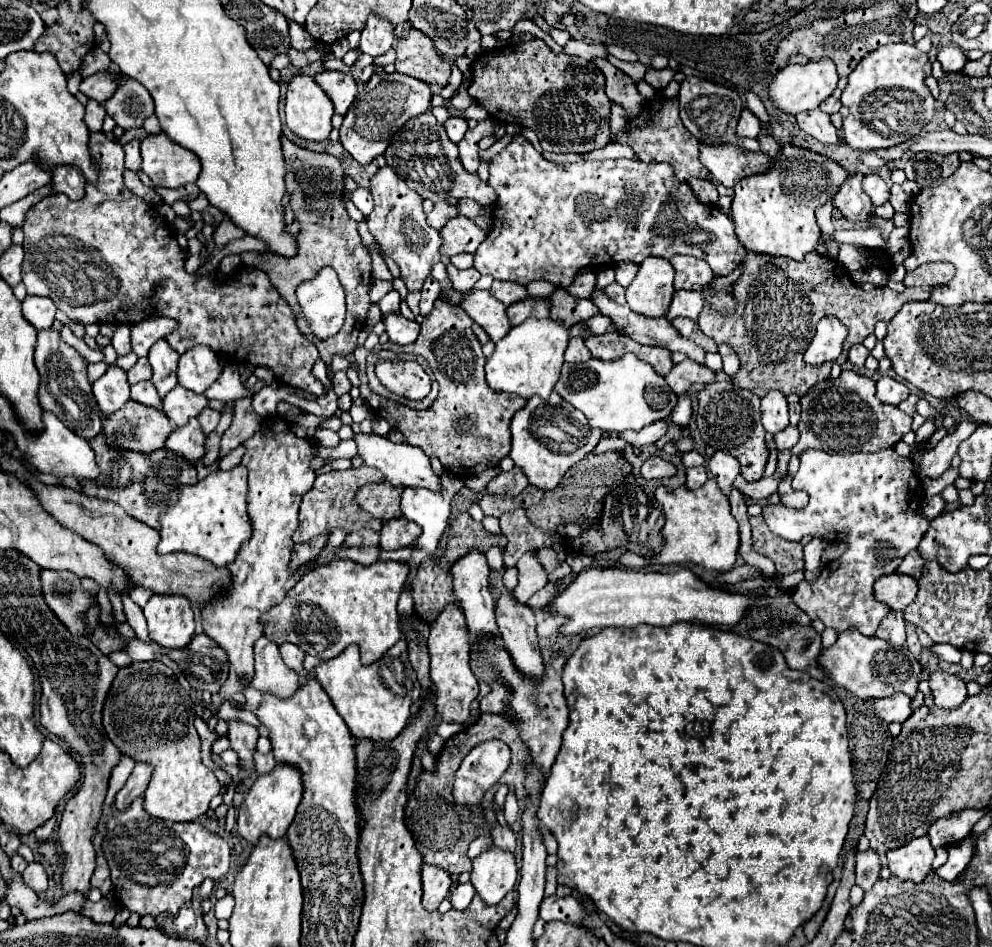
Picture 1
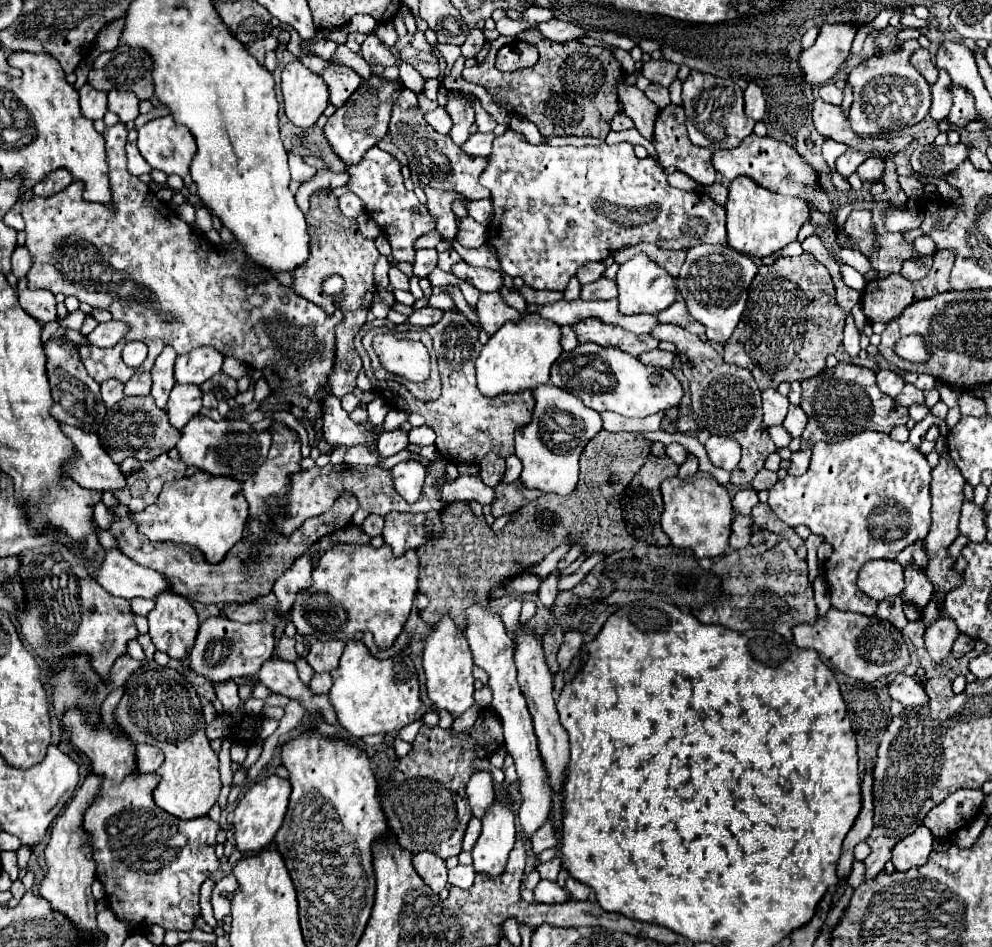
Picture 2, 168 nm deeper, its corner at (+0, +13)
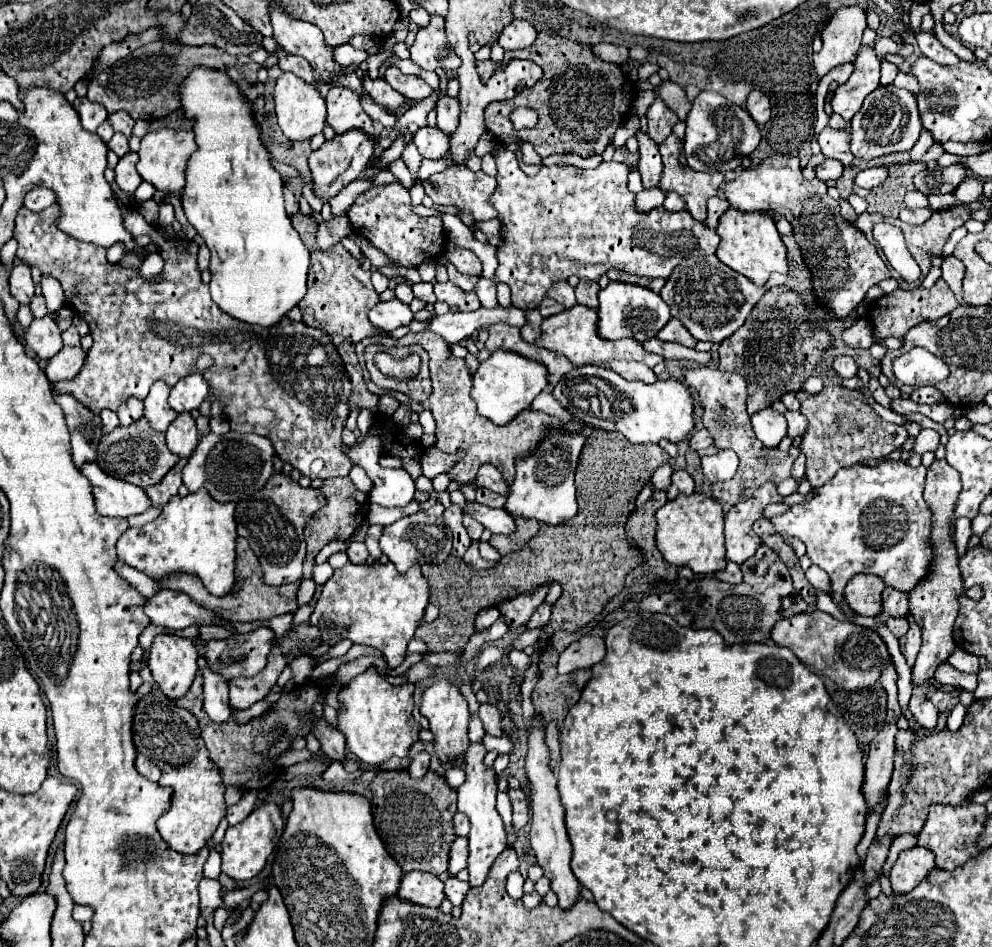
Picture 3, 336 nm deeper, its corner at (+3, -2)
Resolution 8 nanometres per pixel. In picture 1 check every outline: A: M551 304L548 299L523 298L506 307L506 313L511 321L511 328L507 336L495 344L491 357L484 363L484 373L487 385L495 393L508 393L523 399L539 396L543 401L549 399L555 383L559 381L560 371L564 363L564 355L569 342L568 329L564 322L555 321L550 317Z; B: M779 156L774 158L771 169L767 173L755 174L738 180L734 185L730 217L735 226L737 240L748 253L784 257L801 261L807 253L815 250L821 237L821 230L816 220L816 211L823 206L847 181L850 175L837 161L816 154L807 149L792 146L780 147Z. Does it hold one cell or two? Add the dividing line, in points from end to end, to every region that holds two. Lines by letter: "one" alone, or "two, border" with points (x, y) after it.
A: two, border (549, 317), (530, 317), (513, 326)
B: one

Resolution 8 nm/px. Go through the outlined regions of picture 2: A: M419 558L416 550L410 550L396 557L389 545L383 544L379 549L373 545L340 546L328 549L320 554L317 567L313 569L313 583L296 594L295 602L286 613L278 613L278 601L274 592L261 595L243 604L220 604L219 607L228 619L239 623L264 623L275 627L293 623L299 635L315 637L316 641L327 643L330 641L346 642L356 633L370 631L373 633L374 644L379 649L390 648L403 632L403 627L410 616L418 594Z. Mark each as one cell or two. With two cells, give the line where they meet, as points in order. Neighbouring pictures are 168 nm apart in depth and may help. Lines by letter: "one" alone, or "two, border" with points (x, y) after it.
A: one

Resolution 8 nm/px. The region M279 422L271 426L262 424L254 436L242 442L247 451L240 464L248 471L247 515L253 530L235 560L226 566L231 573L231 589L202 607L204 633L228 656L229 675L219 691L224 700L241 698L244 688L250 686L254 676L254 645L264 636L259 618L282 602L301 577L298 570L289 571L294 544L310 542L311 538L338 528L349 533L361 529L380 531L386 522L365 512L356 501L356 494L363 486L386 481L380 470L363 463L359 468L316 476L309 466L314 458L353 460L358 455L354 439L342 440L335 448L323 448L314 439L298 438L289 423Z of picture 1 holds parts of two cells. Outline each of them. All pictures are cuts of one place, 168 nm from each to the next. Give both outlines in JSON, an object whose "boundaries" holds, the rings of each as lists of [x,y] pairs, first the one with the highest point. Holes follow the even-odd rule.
{"boundaries":[[[[279,422],[281,424],[271,426],[262,424],[254,436],[242,442],[247,451],[240,464],[248,471],[247,515],[253,530],[235,560],[226,566],[231,573],[231,589],[202,607],[204,633],[228,656],[229,675],[219,691],[224,700],[241,698],[244,688],[250,686],[254,676],[254,645],[264,636],[259,618],[282,602],[301,577],[298,570],[289,571],[289,561],[302,497],[311,490],[316,479],[316,472],[309,466],[311,461],[314,458],[353,460],[358,455],[354,439],[342,440],[335,448],[323,448],[314,439],[298,438],[291,432],[289,423]]],[[[361,464],[359,468],[351,467],[342,471],[331,471],[326,474],[316,476],[311,490],[302,497],[298,511],[298,527],[292,535],[294,544],[310,542],[311,538],[316,538],[323,533],[331,533],[338,528],[351,533],[361,529],[371,529],[380,531],[385,525],[385,520],[375,518],[358,506],[356,494],[359,489],[370,483],[386,481],[383,473],[375,467]]]]}

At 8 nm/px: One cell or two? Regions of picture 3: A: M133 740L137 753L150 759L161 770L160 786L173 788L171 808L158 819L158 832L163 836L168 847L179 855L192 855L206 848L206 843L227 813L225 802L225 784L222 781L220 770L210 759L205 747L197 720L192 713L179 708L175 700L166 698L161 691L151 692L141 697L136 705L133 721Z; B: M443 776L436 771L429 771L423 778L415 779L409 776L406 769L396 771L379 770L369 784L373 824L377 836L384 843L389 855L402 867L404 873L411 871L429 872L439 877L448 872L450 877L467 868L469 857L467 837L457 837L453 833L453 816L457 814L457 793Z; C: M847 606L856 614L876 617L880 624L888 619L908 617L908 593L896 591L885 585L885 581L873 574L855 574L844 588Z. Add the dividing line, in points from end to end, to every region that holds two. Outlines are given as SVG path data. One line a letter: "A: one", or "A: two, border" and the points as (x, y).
A: one
B: two, border (456, 836), (448, 848), (446, 871)
C: two, border (887, 587), (881, 592), (881, 608), (877, 616)

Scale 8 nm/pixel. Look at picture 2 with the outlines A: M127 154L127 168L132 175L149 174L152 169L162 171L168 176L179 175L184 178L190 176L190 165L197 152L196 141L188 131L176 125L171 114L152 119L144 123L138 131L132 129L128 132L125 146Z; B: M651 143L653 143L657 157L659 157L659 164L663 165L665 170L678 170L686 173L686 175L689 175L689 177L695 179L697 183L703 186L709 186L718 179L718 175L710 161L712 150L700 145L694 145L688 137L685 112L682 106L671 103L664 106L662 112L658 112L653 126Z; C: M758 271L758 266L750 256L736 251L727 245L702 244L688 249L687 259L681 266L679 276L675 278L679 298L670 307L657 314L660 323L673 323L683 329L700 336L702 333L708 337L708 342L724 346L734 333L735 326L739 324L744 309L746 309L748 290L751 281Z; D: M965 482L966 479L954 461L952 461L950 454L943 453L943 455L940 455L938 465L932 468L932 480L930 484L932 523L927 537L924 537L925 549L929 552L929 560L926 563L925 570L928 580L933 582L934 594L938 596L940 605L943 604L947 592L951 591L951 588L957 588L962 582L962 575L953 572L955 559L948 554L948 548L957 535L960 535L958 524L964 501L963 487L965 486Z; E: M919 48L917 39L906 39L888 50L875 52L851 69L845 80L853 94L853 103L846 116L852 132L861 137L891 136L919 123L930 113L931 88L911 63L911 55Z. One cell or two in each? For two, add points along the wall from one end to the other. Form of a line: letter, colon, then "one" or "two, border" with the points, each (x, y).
A: two, border (138, 131), (136, 146), (144, 160), (152, 168)
B: one
C: two, border (679, 297), (684, 301), (687, 310), (702, 324), (706, 333)
D: one
E: one

